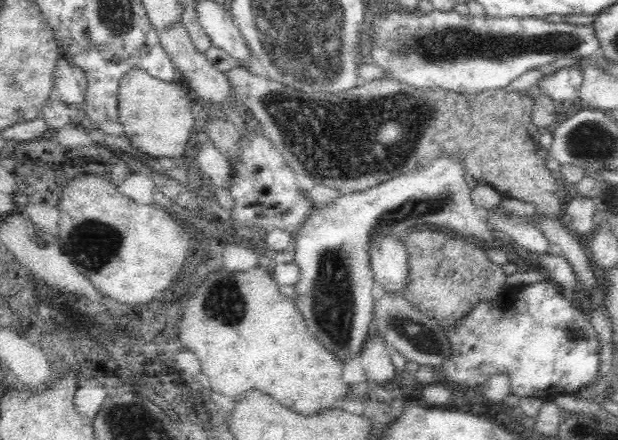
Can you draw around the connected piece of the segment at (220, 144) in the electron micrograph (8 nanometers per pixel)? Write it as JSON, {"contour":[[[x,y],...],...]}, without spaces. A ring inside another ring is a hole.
{"contour":[[[209,117],[204,123],[203,131],[208,134],[214,146],[217,146],[219,151],[227,156],[230,164],[234,162],[234,158],[240,156],[240,149],[238,149],[240,134],[234,123],[227,120],[226,117]]]}

